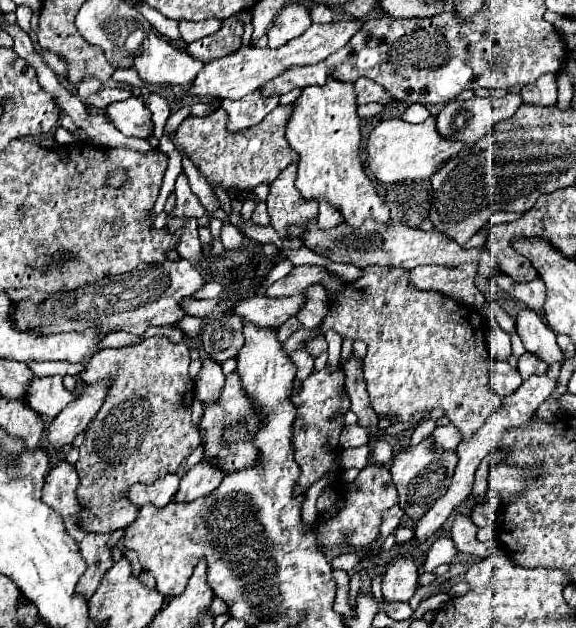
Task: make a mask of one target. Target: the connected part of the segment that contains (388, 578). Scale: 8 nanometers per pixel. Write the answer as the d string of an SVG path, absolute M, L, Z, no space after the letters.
M406 554L394 556L386 564L386 574L382 578L382 594L384 600L410 600L416 592L418 582L418 568L414 566L414 560Z

